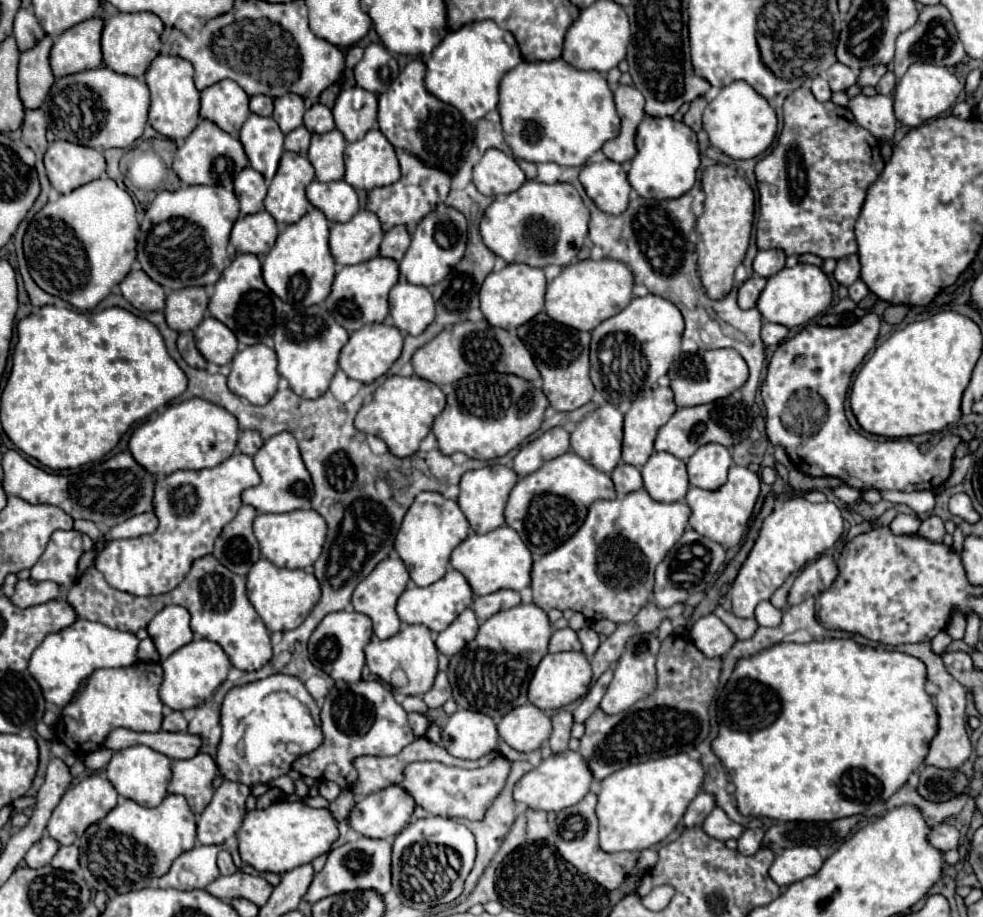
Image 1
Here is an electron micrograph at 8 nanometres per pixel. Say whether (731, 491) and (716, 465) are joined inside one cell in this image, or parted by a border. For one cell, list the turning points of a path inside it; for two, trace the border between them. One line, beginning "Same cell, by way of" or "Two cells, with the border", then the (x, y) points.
Two cells, with the border (690, 486), (700, 487), (701, 489), (711, 491), (719, 489), (719, 487), (722, 487), (727, 482), (729, 469), (734, 464)

